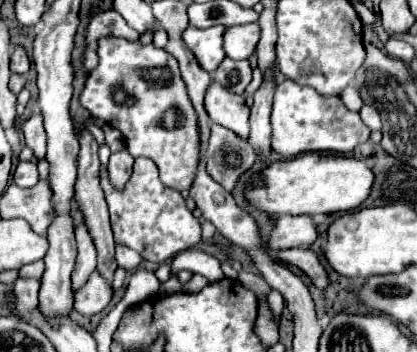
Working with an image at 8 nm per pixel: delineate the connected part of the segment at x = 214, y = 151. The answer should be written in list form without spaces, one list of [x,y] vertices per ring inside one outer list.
[[[213,124],[207,142],[205,162],[209,176],[219,182],[227,192],[233,192],[241,174],[255,164],[255,152],[247,140],[239,138],[227,128]]]

